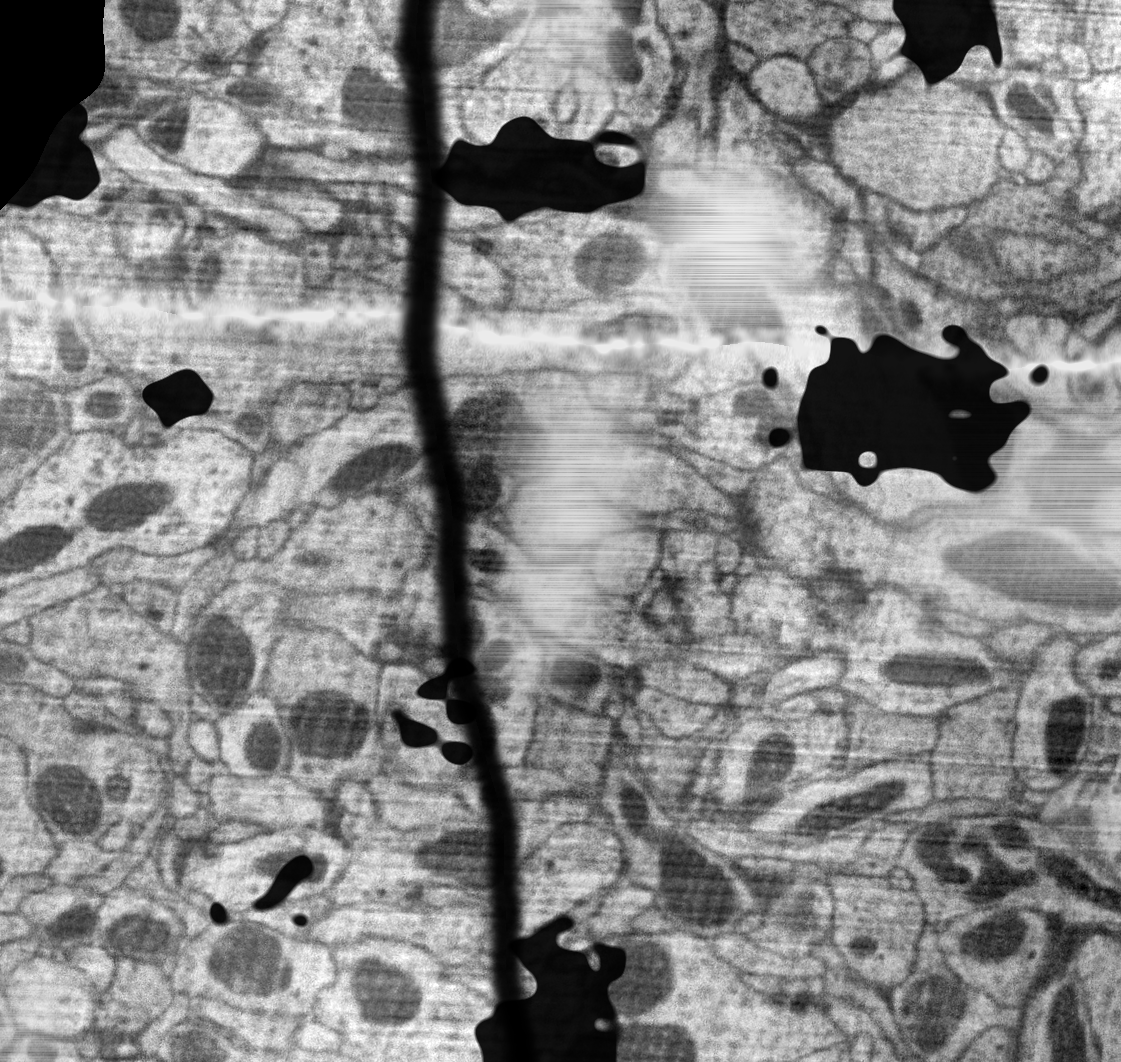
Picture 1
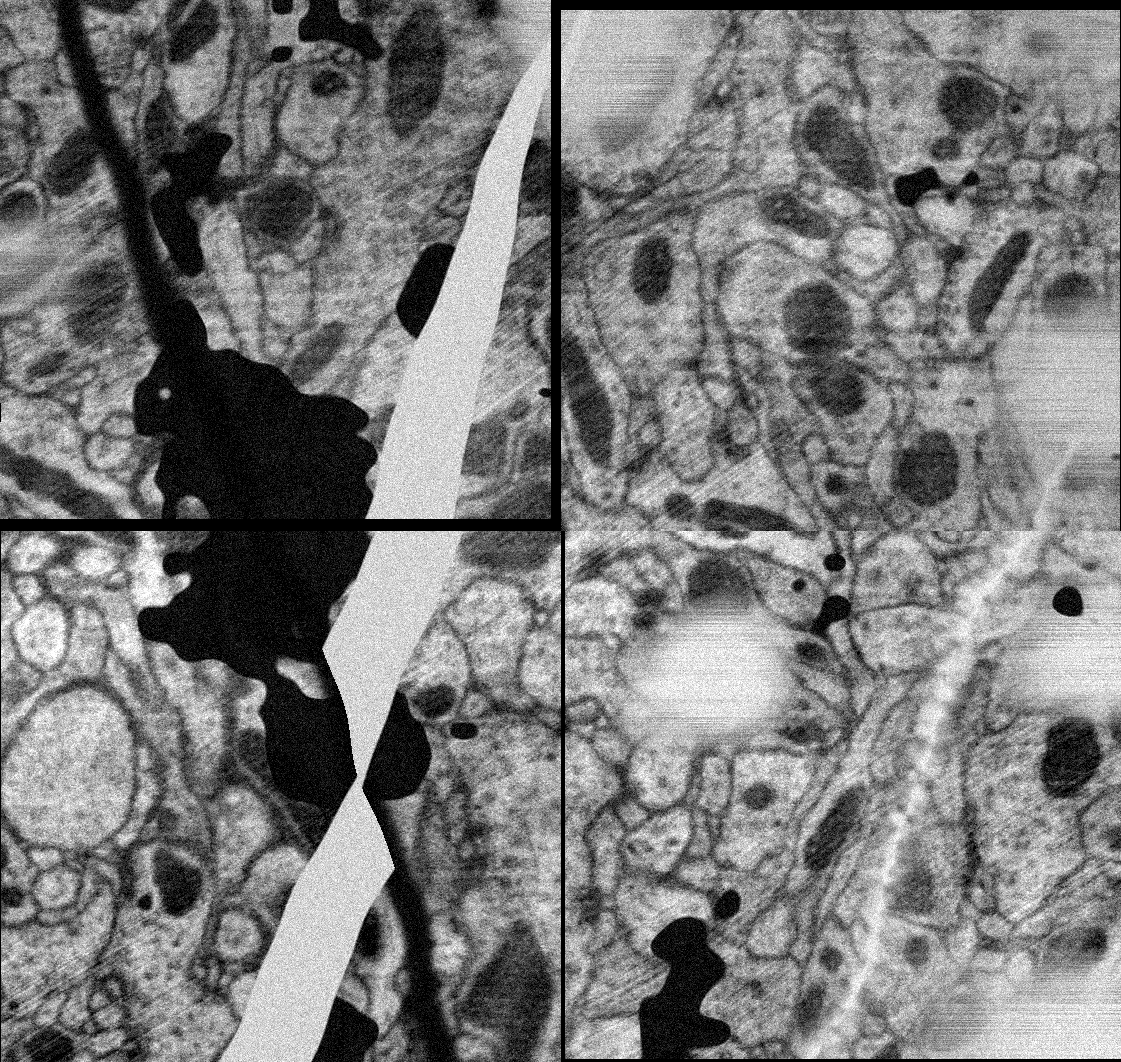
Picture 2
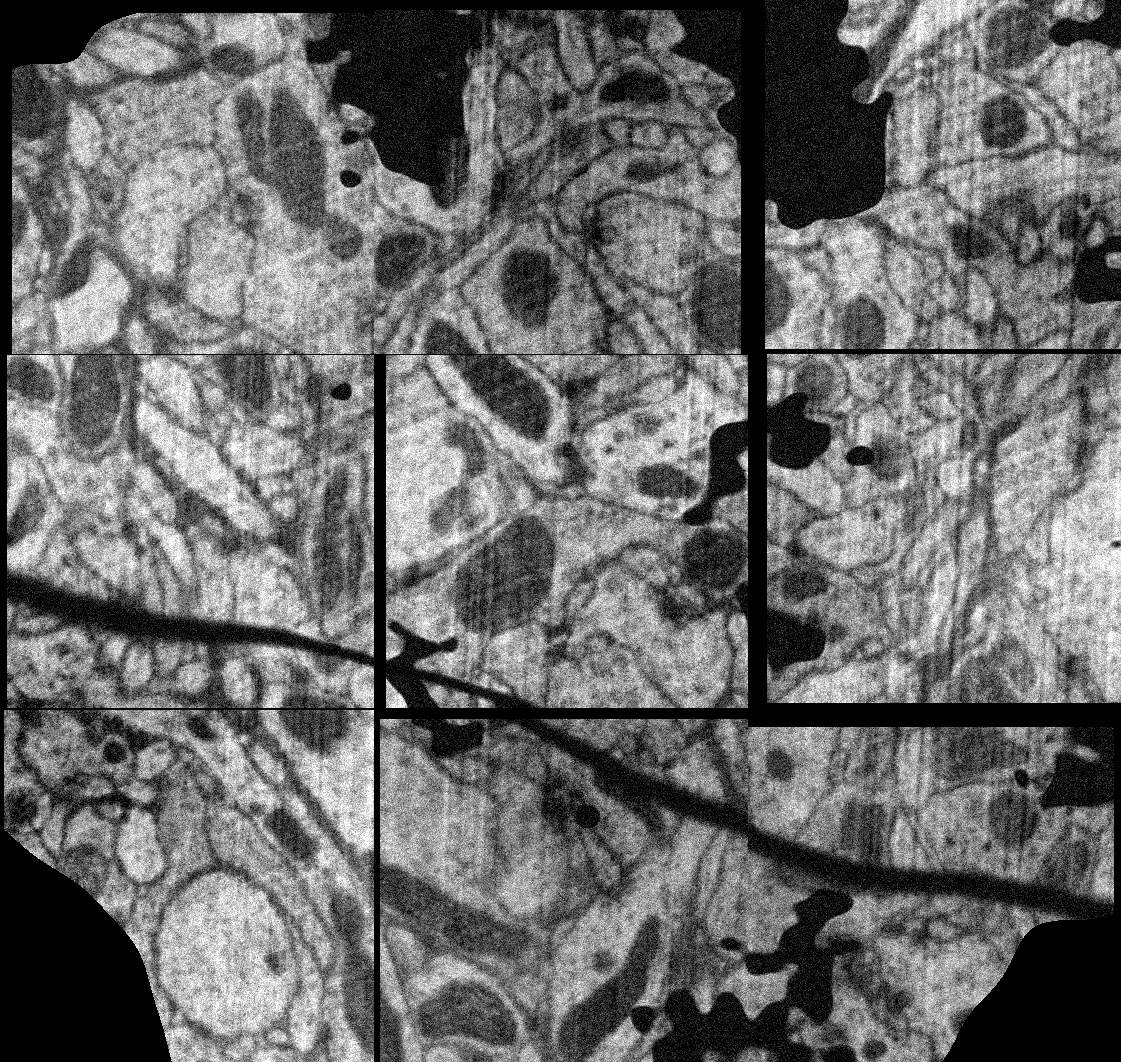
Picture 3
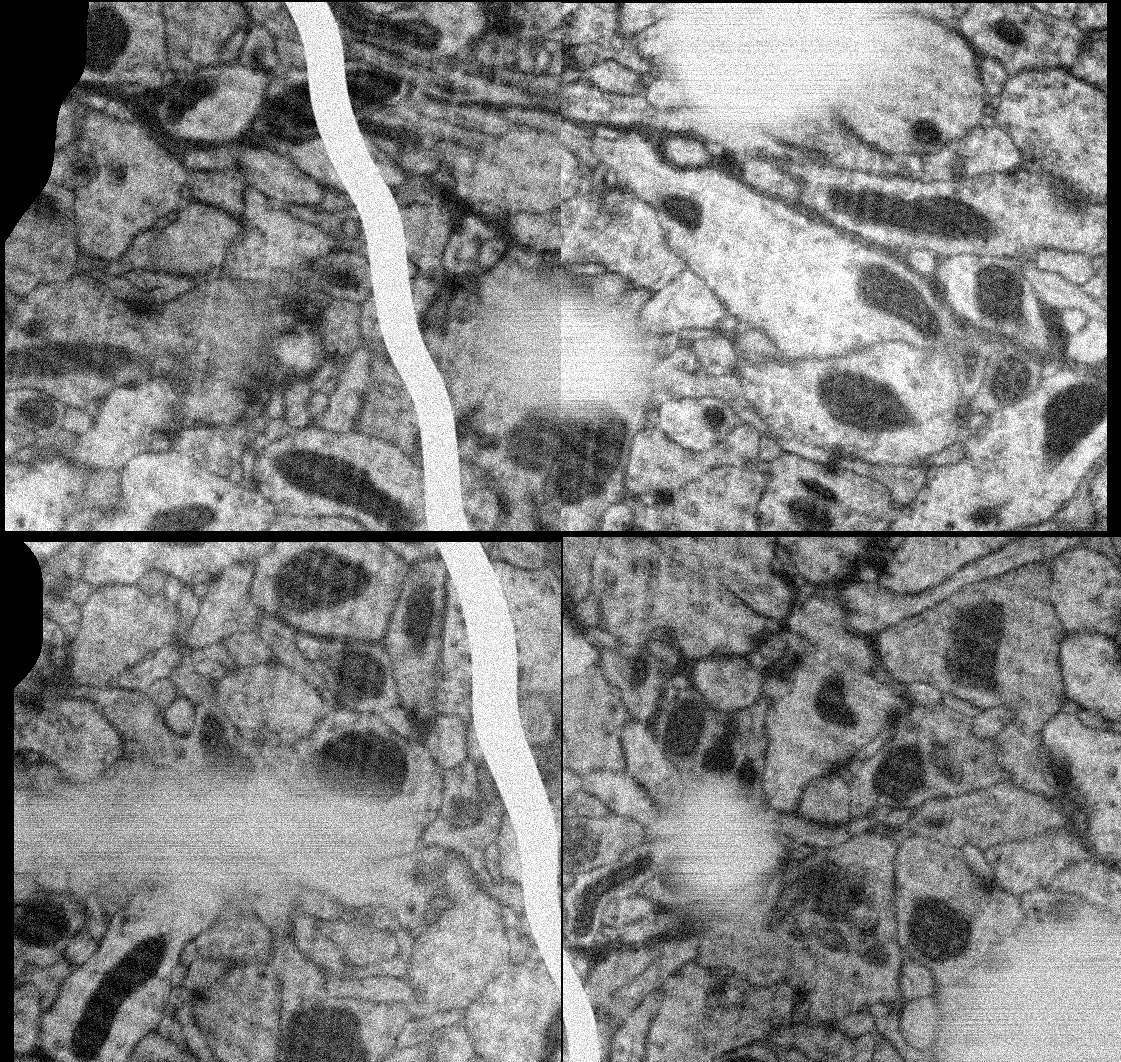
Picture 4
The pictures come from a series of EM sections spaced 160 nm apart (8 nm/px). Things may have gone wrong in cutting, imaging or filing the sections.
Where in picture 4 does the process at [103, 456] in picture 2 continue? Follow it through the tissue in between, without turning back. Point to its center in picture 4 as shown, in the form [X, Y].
[658, 38]

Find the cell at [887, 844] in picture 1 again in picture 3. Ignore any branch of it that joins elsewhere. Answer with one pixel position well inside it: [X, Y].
[1011, 692]

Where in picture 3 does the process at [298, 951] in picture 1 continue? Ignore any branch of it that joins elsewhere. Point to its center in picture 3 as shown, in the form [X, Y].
[914, 107]

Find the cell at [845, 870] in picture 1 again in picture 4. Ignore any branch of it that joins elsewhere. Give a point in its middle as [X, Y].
[948, 917]

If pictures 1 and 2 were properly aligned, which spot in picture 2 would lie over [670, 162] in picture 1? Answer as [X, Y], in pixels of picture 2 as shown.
[171, 545]

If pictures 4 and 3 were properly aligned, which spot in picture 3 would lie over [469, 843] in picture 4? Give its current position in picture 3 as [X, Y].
[844, 380]

